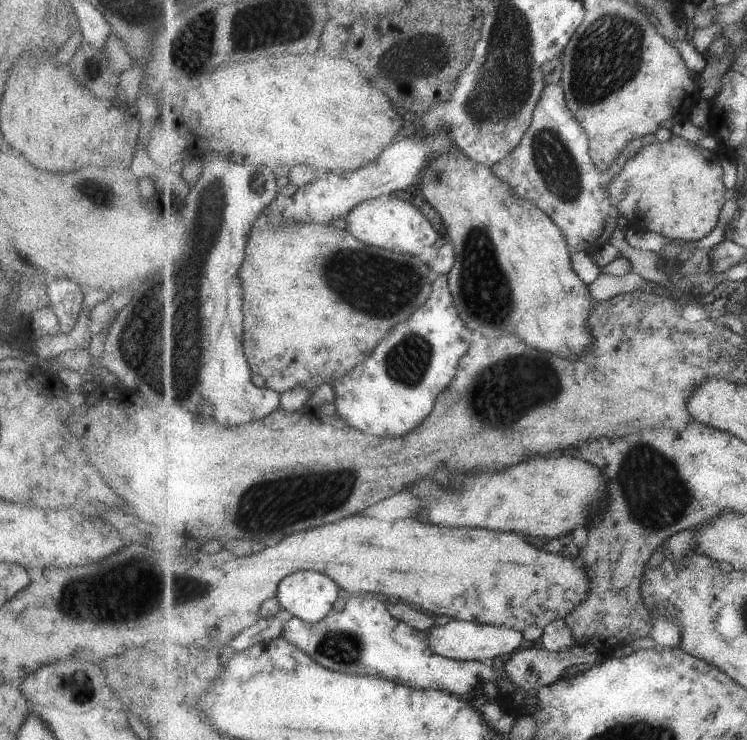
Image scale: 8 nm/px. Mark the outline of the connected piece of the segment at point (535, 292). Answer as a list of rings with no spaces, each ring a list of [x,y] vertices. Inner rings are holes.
[[[462,149],[441,152],[423,174],[422,192],[440,214],[447,228],[446,238],[455,246],[457,260],[448,272],[451,294],[454,294],[461,318],[476,335],[501,338],[503,335],[521,337],[531,346],[559,356],[577,356],[593,348],[595,338],[588,327],[595,298],[571,266],[571,250],[565,233],[539,206],[521,198],[517,190],[495,176],[492,167],[481,164]]]

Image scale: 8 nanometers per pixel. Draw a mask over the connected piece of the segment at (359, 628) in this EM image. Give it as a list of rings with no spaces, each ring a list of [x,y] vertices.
[[[359,594],[347,600],[340,612],[331,611],[322,621],[305,622],[291,617],[282,637],[295,643],[319,664],[335,672],[348,675],[377,676],[418,689],[437,689],[466,698],[475,683],[492,682],[500,690],[506,709],[513,711],[516,702],[523,702],[525,690],[519,690],[504,672],[492,668],[484,661],[461,661],[435,654],[431,650],[427,632],[415,630],[406,622],[398,621],[388,606],[373,598],[372,594]]]

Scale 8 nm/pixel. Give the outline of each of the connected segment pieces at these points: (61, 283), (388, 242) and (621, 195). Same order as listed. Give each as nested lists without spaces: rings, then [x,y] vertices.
[[[52,278],[50,281],[46,280],[46,292],[48,305],[58,320],[58,332],[67,334],[79,316],[80,301],[85,289],[67,279]]]
[[[397,195],[365,200],[354,206],[345,220],[347,229],[361,242],[369,246],[393,250],[399,254],[419,256],[425,248],[433,246],[440,237],[437,230],[431,226],[431,222],[423,216],[421,210],[417,210],[411,202],[399,200]]]
[[[673,135],[667,141],[645,145],[633,158],[629,158],[625,168],[611,182],[607,194],[614,200],[628,224],[639,232],[648,230],[683,243],[701,240],[717,228],[721,208],[730,195],[723,182],[725,172],[721,160],[713,150],[703,149],[695,142]]]

